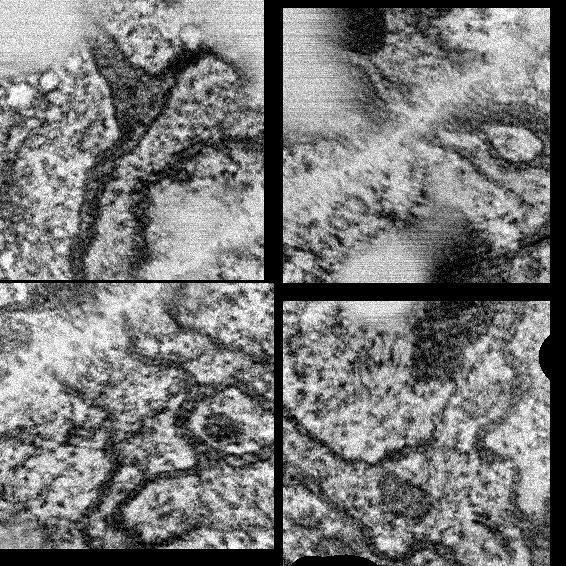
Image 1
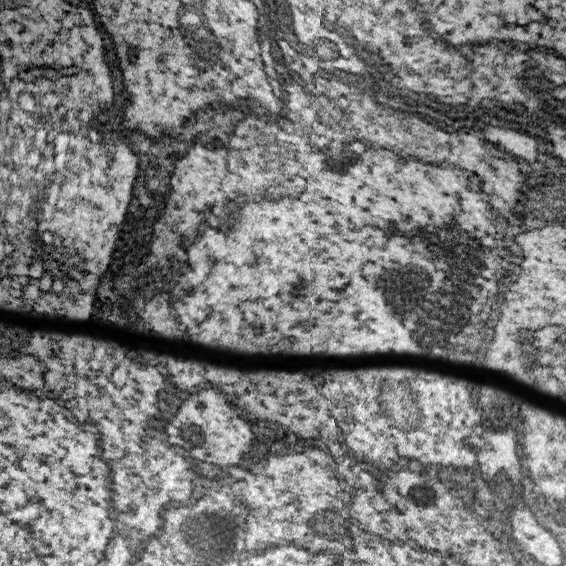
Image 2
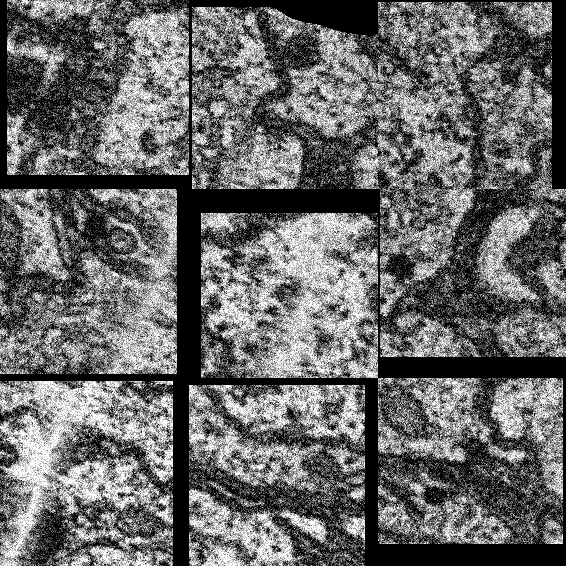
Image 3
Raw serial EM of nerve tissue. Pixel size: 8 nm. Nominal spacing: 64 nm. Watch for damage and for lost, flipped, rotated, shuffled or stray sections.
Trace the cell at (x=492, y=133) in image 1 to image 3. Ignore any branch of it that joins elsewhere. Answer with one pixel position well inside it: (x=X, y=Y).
(x=316, y=528)

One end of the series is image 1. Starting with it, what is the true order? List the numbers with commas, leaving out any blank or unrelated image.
1, 2, 3

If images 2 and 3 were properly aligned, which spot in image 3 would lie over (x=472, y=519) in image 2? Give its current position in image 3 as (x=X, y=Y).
(x=490, y=515)

